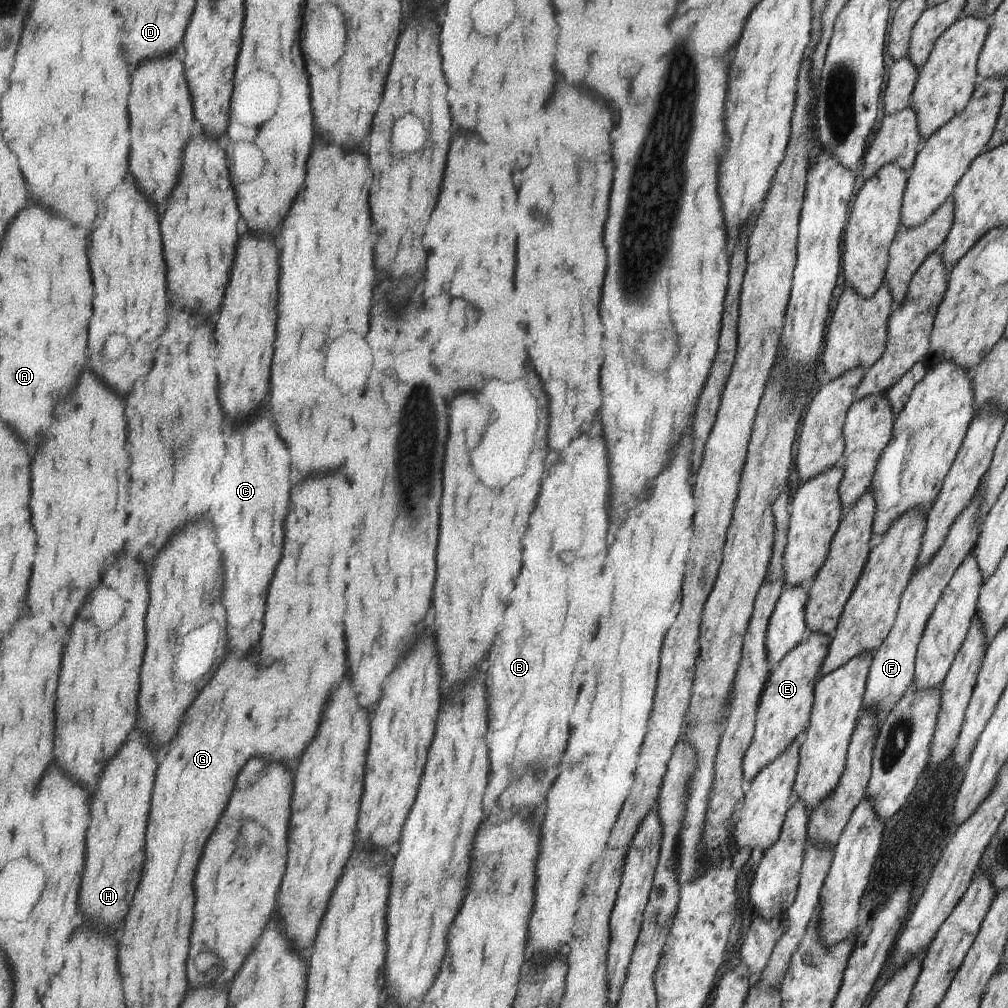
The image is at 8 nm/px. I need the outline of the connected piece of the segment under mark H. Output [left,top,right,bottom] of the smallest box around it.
[81,736,157,926]

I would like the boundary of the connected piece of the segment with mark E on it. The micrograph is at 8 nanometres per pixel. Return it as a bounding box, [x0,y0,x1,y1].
[742,632,830,781]

